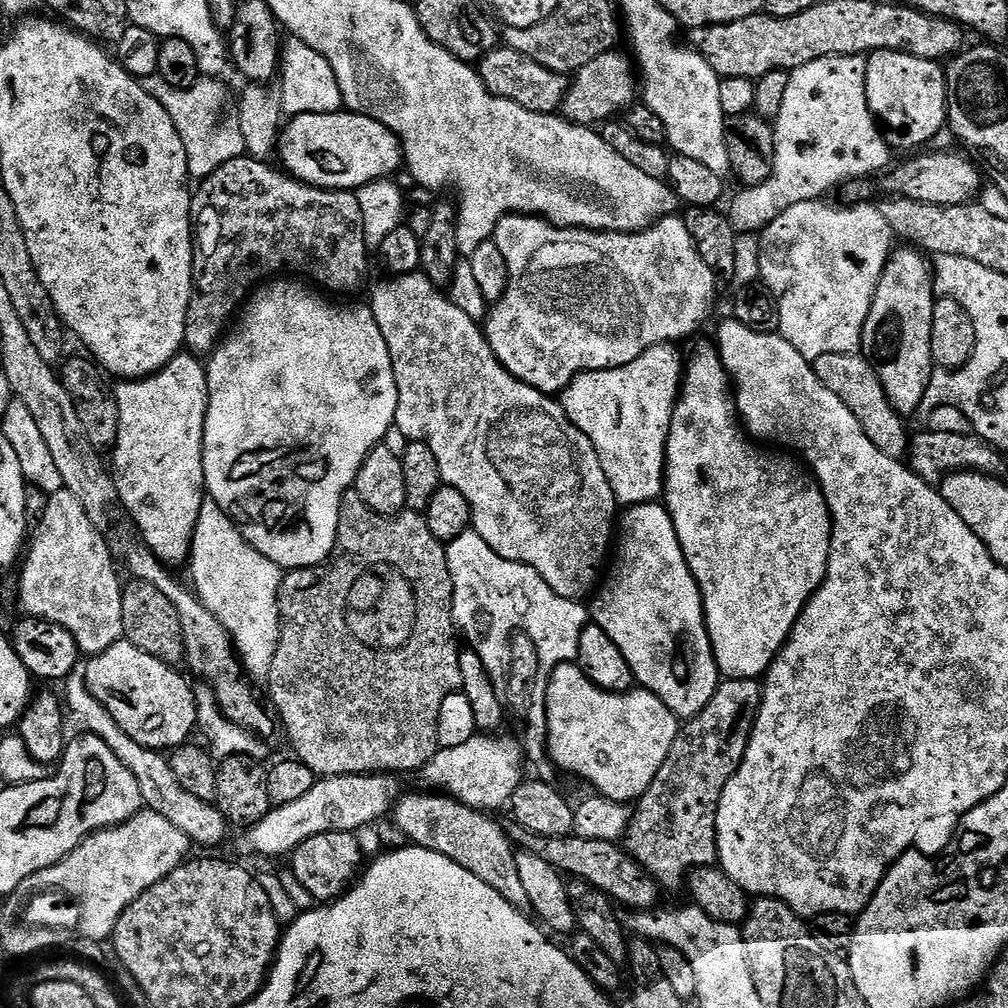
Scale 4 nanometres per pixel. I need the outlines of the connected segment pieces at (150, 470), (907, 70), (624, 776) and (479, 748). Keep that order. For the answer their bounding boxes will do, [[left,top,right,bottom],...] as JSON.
[[110,351,208,566],[865,50,948,150],[546,662,682,805],[422,734,525,810]]

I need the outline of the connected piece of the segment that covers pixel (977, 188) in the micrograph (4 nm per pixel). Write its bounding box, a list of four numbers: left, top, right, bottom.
[883,150,982,206]

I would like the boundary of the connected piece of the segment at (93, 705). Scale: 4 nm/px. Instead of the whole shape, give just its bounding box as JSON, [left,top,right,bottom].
[66,690,226,845]

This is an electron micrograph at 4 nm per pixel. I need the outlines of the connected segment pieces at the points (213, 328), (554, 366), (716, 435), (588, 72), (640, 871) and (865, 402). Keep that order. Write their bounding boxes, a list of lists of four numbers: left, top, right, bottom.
[[183,154,370,353],[482,214,718,394],[664,347,832,680],[563,50,638,126],[506,822,661,910],[812,353,910,459]]

